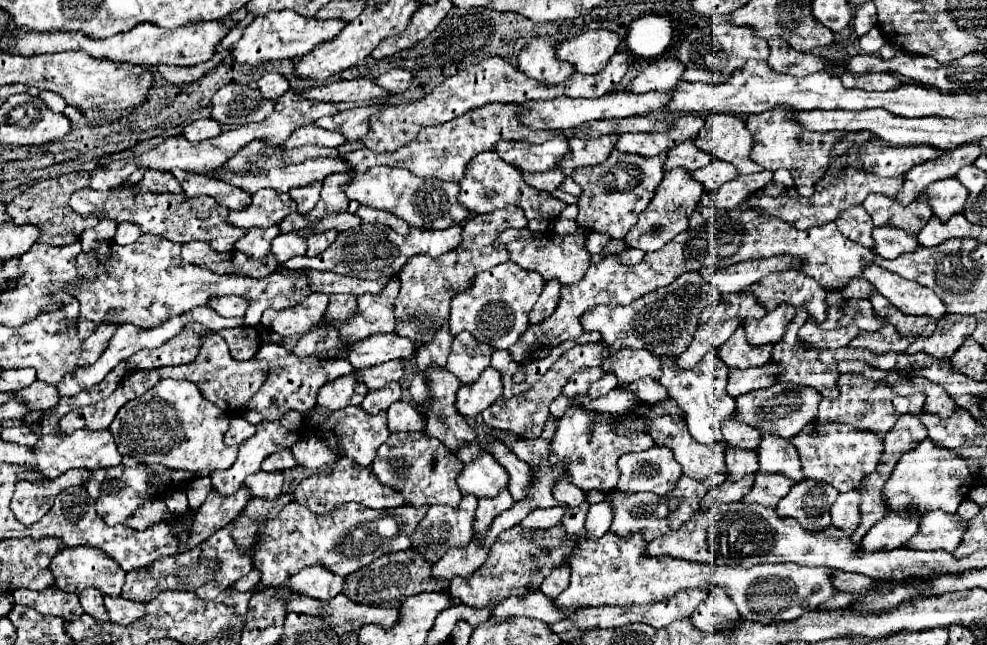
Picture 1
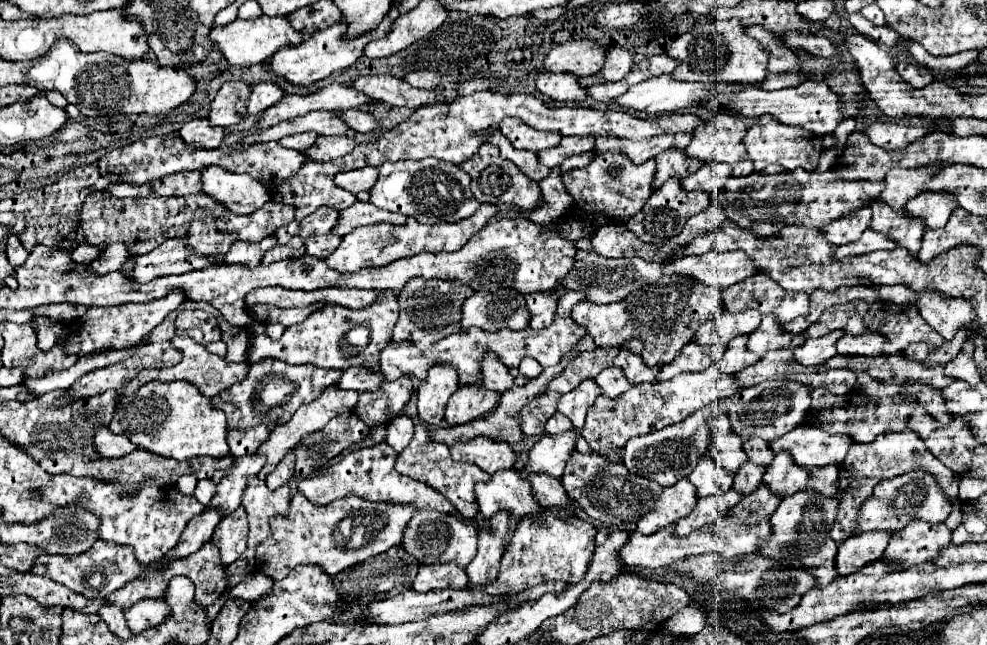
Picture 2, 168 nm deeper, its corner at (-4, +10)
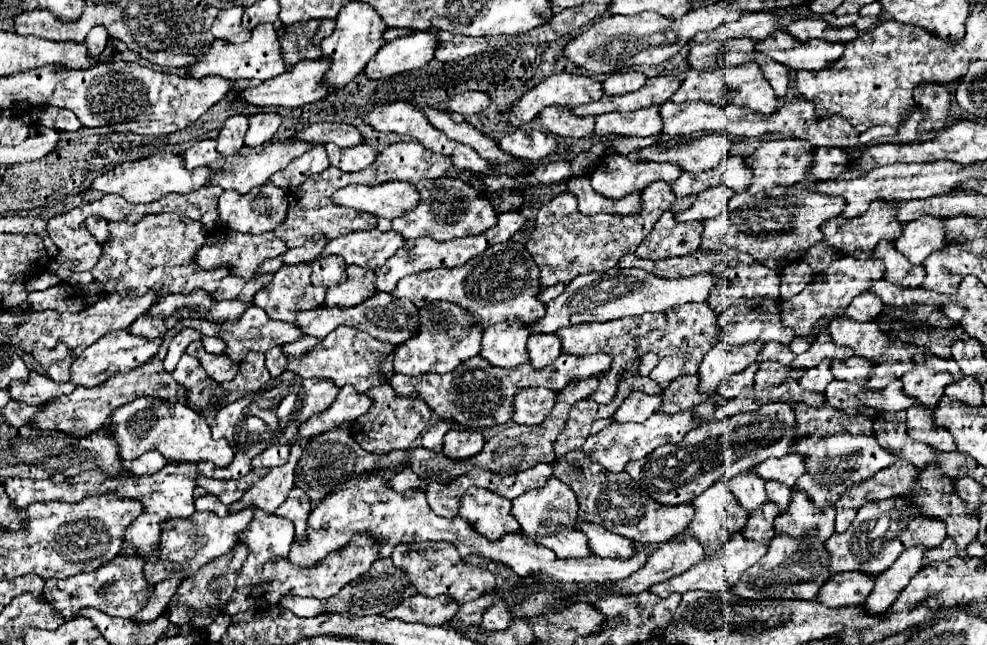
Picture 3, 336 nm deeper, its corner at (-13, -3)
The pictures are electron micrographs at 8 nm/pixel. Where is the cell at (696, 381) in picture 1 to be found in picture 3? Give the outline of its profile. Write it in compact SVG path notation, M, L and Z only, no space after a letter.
M745 470L745 472L729 478L729 484L731 484L735 498L747 512L751 512L751 508L757 508L759 504L767 502L765 482L753 470Z

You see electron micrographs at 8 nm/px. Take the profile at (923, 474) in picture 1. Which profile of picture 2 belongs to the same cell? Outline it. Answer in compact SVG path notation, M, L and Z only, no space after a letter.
M910 471L904 475L898 475L894 479L880 481L872 495L862 503L858 513L858 523L854 529L854 535L866 533L866 531L888 531L898 533L902 531L910 521L922 519L922 521L944 521L950 515L950 499L944 495L944 491L938 487L936 479L924 471Z

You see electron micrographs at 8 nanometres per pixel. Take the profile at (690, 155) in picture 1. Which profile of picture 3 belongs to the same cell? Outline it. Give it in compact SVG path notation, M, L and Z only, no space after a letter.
M655 180L643 190L643 212L635 216L619 216L619 214L593 214L585 216L573 206L573 196L569 192L563 192L543 204L539 208L535 228L527 240L527 250L533 256L535 264L541 270L543 286L553 286L557 282L569 284L571 278L577 274L589 274L599 272L617 266L617 260L629 252L635 252L635 248L643 242L643 238L651 232L655 226L655 220L659 220L661 212L673 210L683 212L695 202L695 196L679 198L673 194L673 188L665 180Z

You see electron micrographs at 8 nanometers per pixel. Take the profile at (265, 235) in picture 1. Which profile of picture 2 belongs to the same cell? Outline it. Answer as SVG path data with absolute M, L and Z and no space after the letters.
M268 237L268 239L260 241L260 243L236 241L236 243L230 247L230 251L226 253L224 263L228 263L228 265L232 265L232 263L242 263L242 265L246 265L246 267L252 269L252 267L260 265L264 253L266 253L270 247L274 247L274 245L276 245L276 239L274 239L274 237Z

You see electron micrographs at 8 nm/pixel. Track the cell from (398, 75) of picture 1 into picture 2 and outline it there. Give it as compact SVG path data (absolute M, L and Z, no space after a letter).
M416 71L416 73L406 75L404 81L420 89L436 89L442 83L442 77L436 71Z

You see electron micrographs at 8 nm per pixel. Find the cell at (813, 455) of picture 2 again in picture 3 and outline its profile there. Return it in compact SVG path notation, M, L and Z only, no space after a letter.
M787 454L781 458L769 458L759 466L755 466L753 470L763 480L779 480L789 488L793 488L797 478L805 474L805 466L807 466L807 460L801 454Z

